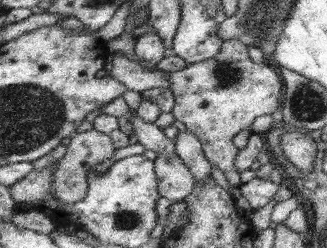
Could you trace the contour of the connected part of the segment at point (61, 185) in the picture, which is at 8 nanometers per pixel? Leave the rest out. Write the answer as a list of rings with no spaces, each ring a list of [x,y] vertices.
[[[92,128],[85,132],[75,133],[66,149],[64,157],[59,159],[59,166],[55,170],[55,190],[53,193],[58,195],[60,200],[75,203],[86,198],[91,168],[112,158],[116,146],[111,136]]]

